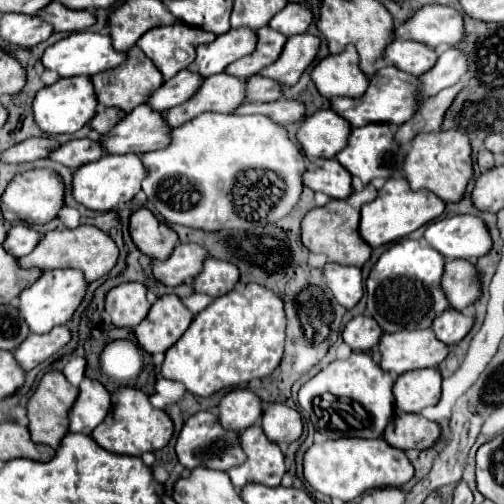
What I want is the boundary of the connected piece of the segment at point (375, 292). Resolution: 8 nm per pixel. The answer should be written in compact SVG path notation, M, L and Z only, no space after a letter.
M398 240L390 246L370 270L368 288L368 314L380 324L384 332L430 328L432 320L448 308L446 296L440 288L444 272L444 256L418 240Z

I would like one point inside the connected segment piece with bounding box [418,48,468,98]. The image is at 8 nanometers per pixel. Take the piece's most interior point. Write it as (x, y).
(451, 66)

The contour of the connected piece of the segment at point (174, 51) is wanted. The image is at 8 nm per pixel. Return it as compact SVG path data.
M176 22L172 26L156 26L148 30L136 46L154 62L164 80L172 78L178 70L188 68L196 58L196 46L212 42L216 36L202 28Z

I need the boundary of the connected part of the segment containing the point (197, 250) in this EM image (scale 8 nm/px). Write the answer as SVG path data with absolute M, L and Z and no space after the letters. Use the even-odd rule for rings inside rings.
M178 244L170 258L152 258L154 278L166 286L180 286L198 274L206 256L206 250L198 244Z

